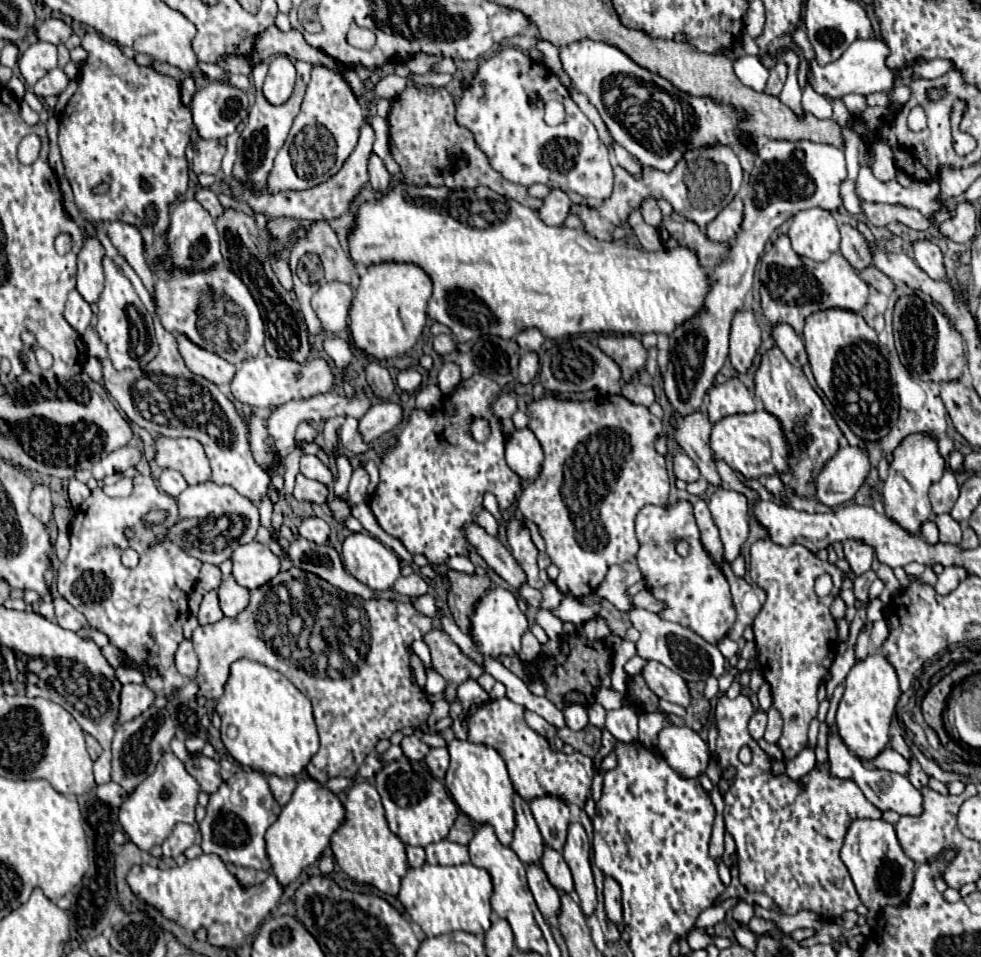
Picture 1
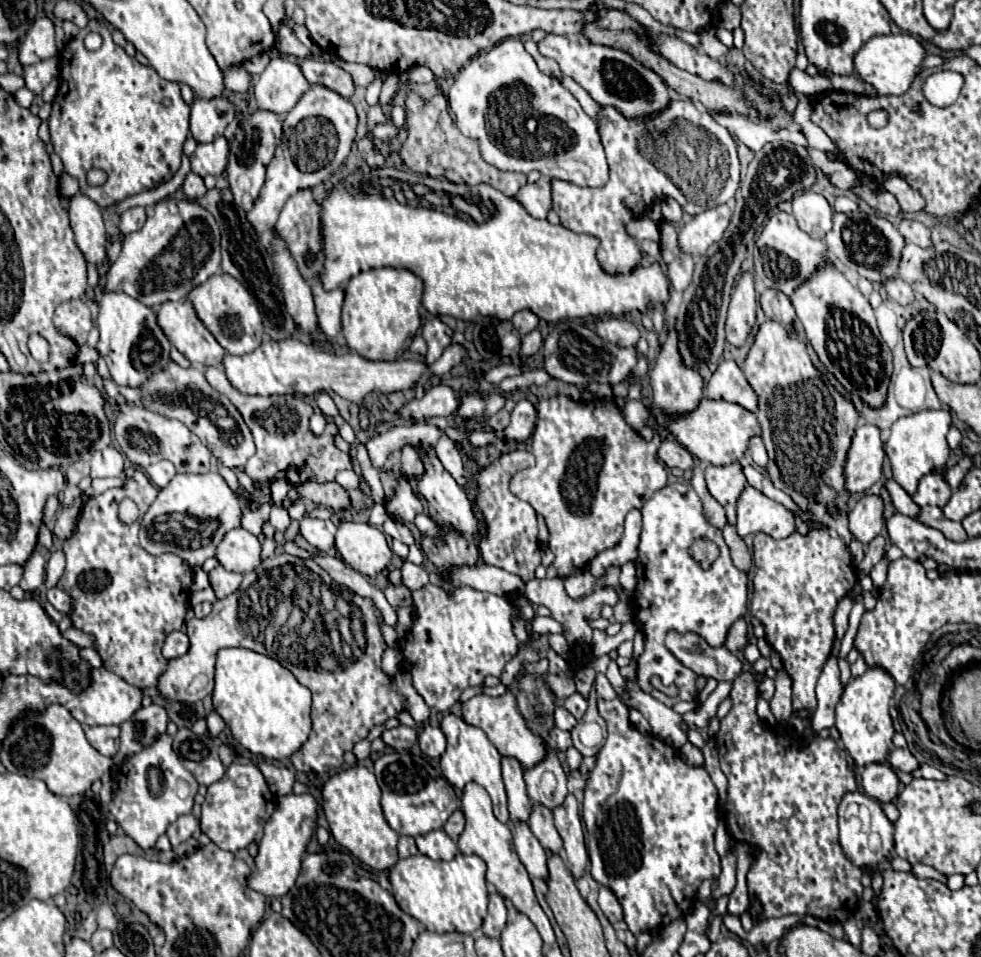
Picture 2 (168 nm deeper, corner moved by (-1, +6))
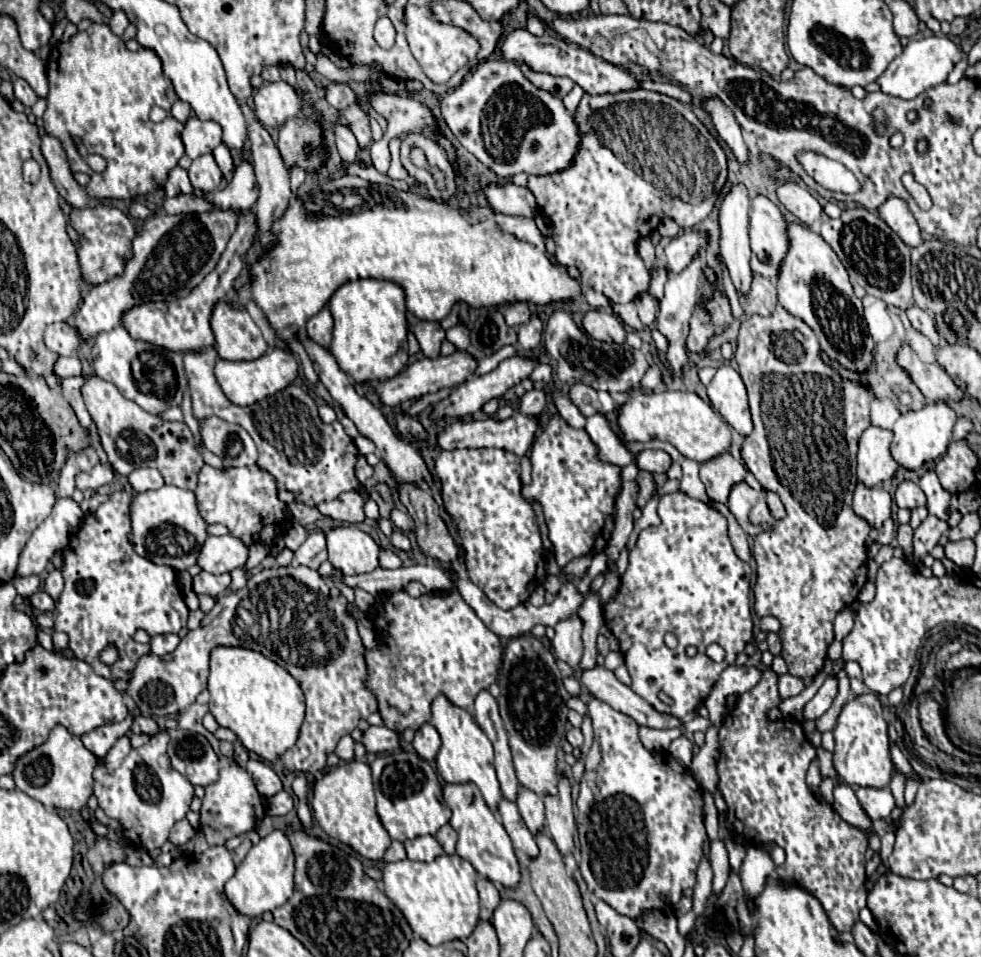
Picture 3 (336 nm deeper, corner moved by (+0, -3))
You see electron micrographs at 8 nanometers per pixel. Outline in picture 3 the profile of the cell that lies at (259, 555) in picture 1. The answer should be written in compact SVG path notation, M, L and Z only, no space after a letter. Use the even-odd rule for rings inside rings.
M209 536L199 552L199 566L211 574L233 572L239 566L245 566L249 558L249 548L235 536Z

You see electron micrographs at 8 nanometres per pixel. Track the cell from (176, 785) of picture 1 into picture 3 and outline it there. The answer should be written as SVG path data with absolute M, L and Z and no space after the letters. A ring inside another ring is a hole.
M159 732L141 748L131 748L129 738L123 736L107 752L107 756L99 760L99 766L93 772L99 806L111 820L121 824L121 836L125 842L145 850L161 848L167 842L169 830L177 820L185 818L195 796L191 782L187 782L187 778L183 778L177 770L171 770L167 744L167 732Z

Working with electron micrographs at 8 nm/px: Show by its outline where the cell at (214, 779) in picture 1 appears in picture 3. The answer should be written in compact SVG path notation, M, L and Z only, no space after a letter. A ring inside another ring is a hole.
M175 728L169 732L169 758L177 772L181 772L193 786L209 786L219 778L219 758L205 736Z

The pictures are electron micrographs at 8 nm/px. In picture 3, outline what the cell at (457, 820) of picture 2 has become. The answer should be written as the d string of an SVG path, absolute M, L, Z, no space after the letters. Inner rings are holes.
M447 824L447 826L443 826L437 834L435 834L435 838L437 838L437 842L443 846L443 850L447 852L447 854L455 854L455 844L457 844L457 832Z

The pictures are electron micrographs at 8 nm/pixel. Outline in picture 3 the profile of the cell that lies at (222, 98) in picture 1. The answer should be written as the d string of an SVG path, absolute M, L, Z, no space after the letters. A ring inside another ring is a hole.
M191 116L185 122L185 130L181 132L185 154L193 160L203 154L211 154L221 144L221 126L213 120L199 120Z

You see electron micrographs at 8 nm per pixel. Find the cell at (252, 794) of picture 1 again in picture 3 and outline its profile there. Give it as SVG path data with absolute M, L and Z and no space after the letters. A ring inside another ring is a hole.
M231 764L229 768L219 772L219 780L205 788L205 798L201 806L201 830L209 844L225 846L233 836L245 834L255 828L259 820L265 816L265 800L257 792L253 778L239 764Z

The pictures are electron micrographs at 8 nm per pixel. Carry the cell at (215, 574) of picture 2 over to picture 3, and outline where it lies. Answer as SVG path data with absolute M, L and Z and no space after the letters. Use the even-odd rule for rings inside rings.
M201 572L199 576L193 578L193 590L197 594L207 594L211 598L219 598L223 596L231 586L231 576L229 574L209 574L209 572Z

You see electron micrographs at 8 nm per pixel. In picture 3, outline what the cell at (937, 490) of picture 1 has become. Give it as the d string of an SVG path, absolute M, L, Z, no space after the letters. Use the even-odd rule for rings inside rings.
M901 482L897 492L895 492L895 502L899 508L921 508L921 506L927 506L927 498L925 498L925 492L913 484L913 482Z

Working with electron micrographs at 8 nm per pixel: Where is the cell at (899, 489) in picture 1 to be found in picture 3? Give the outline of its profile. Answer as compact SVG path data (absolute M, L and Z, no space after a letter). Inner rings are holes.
M939 402L939 404L927 404L917 412L905 412L903 416L899 416L899 420L893 426L893 442L891 442L891 456L895 458L895 462L905 468L905 470L919 470L925 464L941 458L949 446L951 440L951 430L955 424L957 416L955 412Z

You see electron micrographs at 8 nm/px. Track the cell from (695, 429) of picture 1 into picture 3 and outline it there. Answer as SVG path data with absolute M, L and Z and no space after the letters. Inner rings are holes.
M699 256L699 258L695 258L695 262L691 262L691 266L687 266L687 270L671 276L665 284L665 298L661 300L661 308L659 308L659 316L657 316L657 330L669 342L665 356L667 356L667 368L671 372L671 376L675 376L675 378L683 378L683 374L685 374L685 366L687 366L685 340L689 336L689 320L691 320L691 314L697 304L701 276L703 276L703 258Z

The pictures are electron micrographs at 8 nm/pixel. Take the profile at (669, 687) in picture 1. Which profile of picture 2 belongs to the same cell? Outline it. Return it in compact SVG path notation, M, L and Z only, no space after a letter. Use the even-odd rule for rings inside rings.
M672 483L672 485L666 485L664 489L660 489L650 501L646 501L646 505L642 507L642 515L644 515L644 523L642 523L642 533L640 533L638 557L636 557L638 583L636 583L632 601L630 601L632 609L634 609L636 625L642 629L642 635L644 635L644 653L638 657L636 675L638 675L640 689L650 693L652 697L662 701L664 705L674 707L680 701L692 701L696 697L698 675L692 669L684 669L684 665L668 651L668 647L664 645L666 633L668 631L678 631L678 633L692 631L692 633L704 637L706 643L710 643L712 647L722 647L732 623L736 619L744 617L748 611L748 575L740 573L740 569L736 569L732 565L732 557L730 557L728 545L722 539L722 531L706 519L702 501L688 483ZM696 539L708 539L708 541L716 543L716 547L720 551L720 555L716 557L716 561L708 569L702 569L700 563L690 555L690 545ZM654 675L658 675L664 685L672 685L672 683L678 685L678 689L680 689L678 697L666 697L664 693L656 691L650 685L650 677L654 677Z

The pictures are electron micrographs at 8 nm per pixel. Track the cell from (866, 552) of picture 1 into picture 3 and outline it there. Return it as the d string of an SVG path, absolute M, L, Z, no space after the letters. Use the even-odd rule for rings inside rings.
M859 484L853 496L853 510L871 528L881 530L883 522L891 516L891 496L883 488L865 488Z

